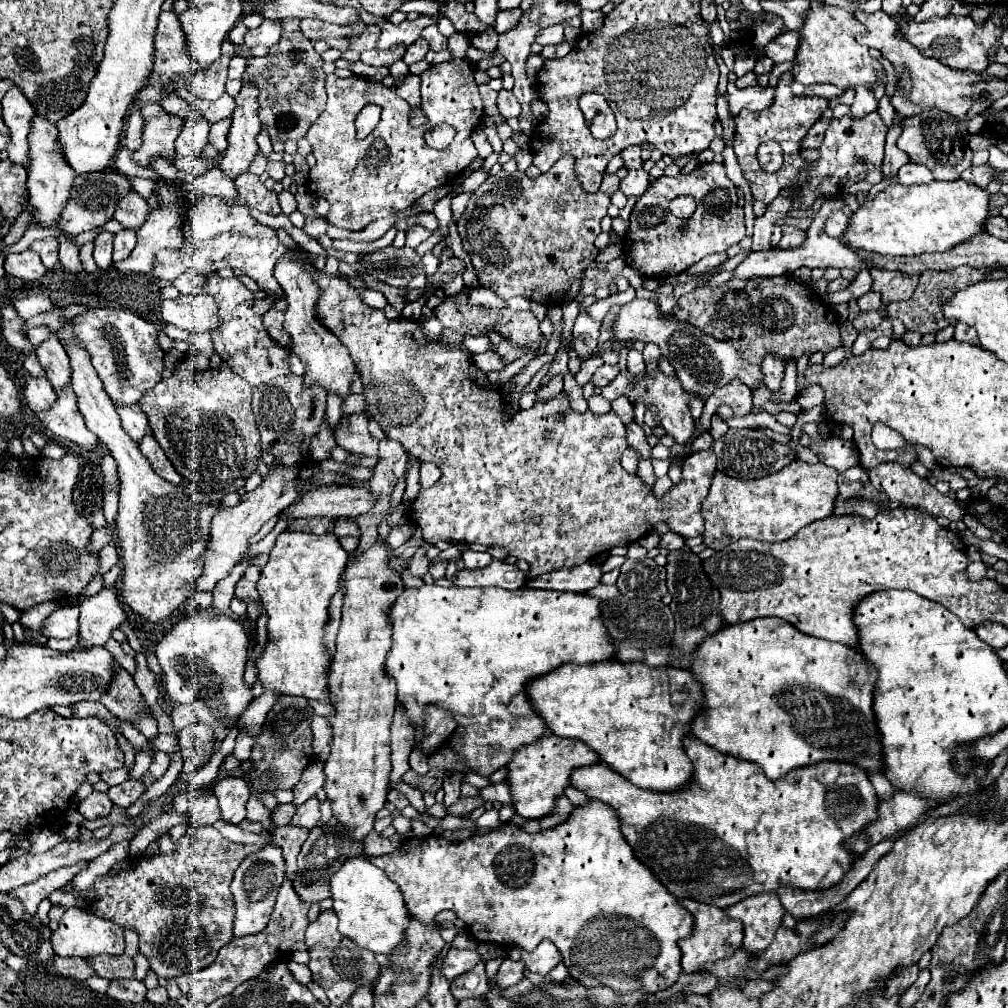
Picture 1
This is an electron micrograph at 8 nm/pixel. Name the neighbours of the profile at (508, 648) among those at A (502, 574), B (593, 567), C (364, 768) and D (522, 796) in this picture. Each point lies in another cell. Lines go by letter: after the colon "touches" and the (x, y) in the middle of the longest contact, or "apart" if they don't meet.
A: touches (489, 586)
B: touches (554, 589)
C: touches (391, 645)
D: touches (526, 745)

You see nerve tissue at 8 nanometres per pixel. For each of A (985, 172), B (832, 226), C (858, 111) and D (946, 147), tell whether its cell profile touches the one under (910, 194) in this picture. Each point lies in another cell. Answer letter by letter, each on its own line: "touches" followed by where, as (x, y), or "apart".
A: touches (973, 184)
B: touches (845, 229)
C: apart
D: touches (947, 180)

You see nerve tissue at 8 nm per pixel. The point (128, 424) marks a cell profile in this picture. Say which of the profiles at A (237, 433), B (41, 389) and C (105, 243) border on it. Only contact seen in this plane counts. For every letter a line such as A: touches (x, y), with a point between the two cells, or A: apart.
A: touches (147, 416)
B: apart
C: apart

